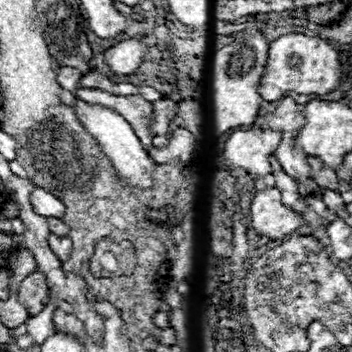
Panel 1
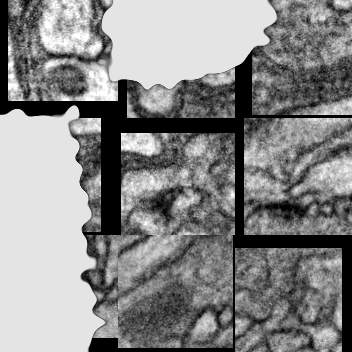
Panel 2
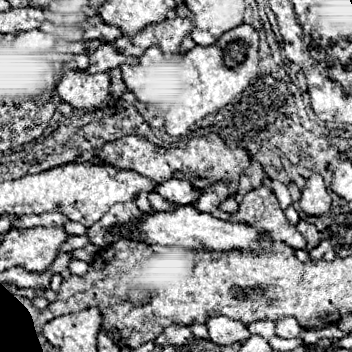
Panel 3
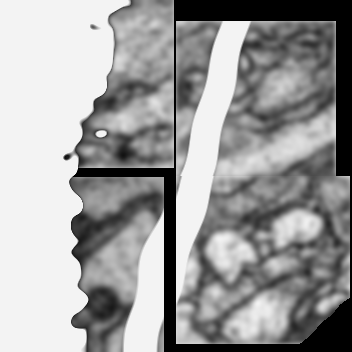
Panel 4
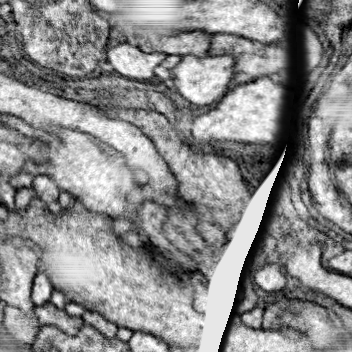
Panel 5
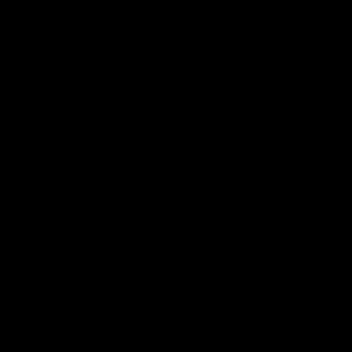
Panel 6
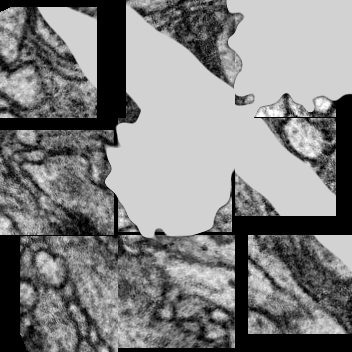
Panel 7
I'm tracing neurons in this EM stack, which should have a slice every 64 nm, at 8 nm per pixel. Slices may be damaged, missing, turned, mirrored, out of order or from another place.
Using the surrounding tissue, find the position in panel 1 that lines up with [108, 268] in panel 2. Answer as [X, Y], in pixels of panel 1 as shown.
[98, 95]

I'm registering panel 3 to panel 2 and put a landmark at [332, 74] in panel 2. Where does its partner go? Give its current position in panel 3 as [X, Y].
[5, 155]

